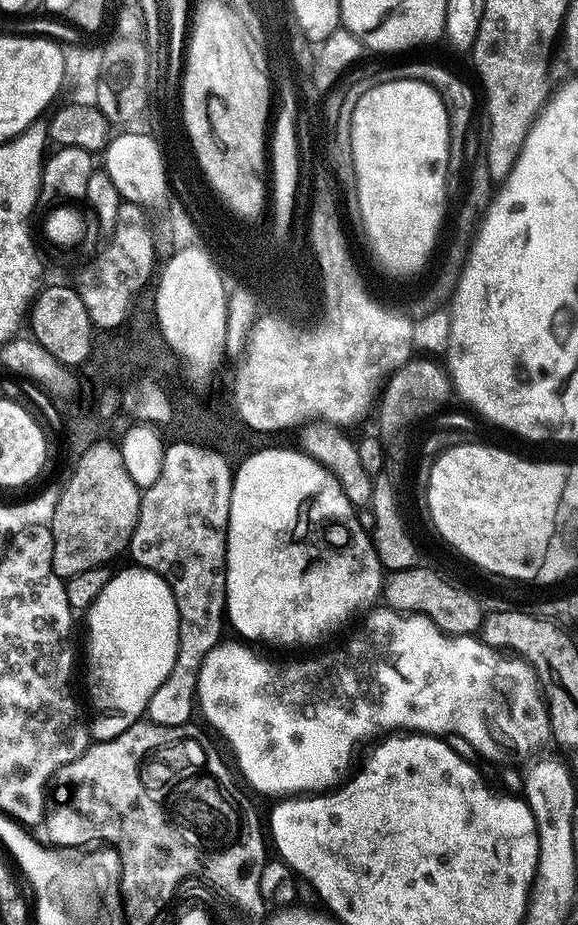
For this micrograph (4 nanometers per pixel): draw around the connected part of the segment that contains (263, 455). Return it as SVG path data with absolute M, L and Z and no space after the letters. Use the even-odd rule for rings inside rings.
M260 448L247 453L239 461L232 477L232 493L230 494L230 514L228 515L228 569L226 570L226 620L237 632L237 637L245 641L261 640L264 644L285 644L288 648L296 648L299 644L316 644L336 632L355 612L364 614L381 599L385 587L386 571L380 564L378 554L367 527L360 525L355 516L354 505L342 490L342 486L314 458L310 458L302 450L292 448Z

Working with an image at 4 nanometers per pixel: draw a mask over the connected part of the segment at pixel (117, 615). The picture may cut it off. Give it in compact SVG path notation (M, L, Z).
M127 566L120 573L109 575L106 582L106 590L102 590L102 594L98 596L95 602L86 609L88 616L88 684L92 687L92 692L96 695L96 701L93 702L92 708L96 711L96 717L91 717L90 731L93 741L108 740L116 738L130 726L134 726L136 721L148 711L148 703L150 698L154 698L154 690L158 690L158 686L162 686L162 682L166 682L166 674L170 674L170 670L174 670L174 658L178 654L178 634L180 633L180 615L178 614L178 606L174 602L174 594L170 590L170 586L158 574L154 574L150 570L139 566Z

